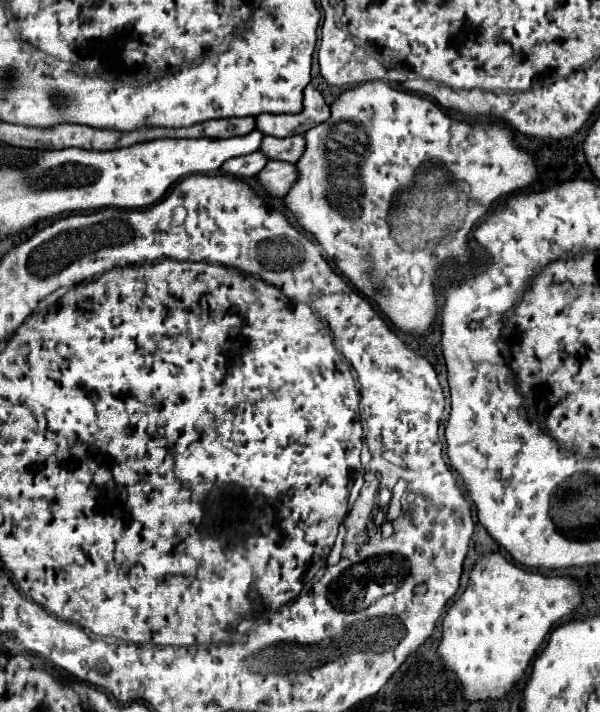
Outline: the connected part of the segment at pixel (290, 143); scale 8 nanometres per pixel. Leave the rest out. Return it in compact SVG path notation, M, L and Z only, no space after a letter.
M263 136L261 152L269 160L283 160L289 164L295 164L305 150L305 138L303 136L287 136L287 138L273 138Z

